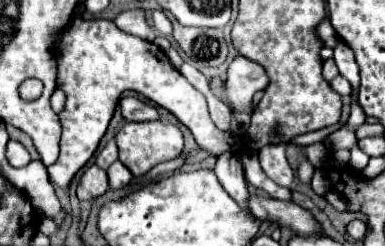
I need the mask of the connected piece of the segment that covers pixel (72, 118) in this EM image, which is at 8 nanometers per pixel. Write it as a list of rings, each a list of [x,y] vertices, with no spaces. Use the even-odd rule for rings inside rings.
[[[72,17],[62,33],[56,57],[58,87],[66,93],[66,107],[58,114],[62,127],[60,157],[54,165],[48,167],[52,185],[66,189],[72,177],[88,163],[106,133],[118,99],[128,89],[168,109],[180,123],[184,123],[194,133],[194,139],[200,149],[216,157],[226,151],[234,151],[236,137],[232,133],[220,131],[212,123],[206,97],[194,85],[190,85],[180,71],[172,67],[164,51],[160,47],[154,47],[154,43],[150,41],[120,31],[114,21],[86,21],[82,17]]]

